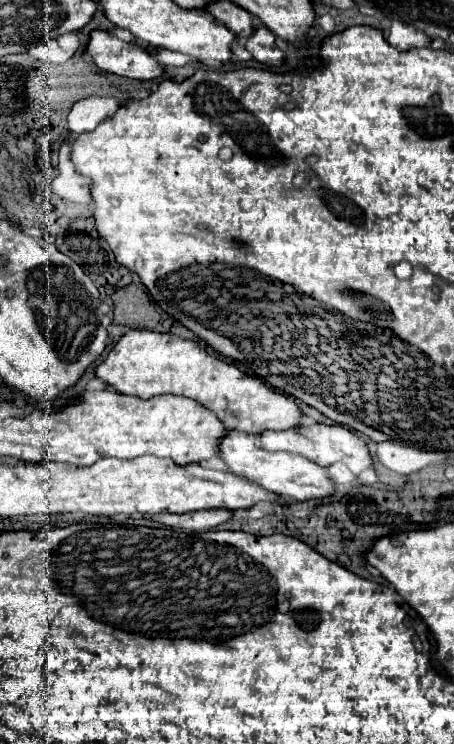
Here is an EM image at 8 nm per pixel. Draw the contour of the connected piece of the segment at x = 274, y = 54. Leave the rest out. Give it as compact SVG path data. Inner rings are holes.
M256 25L256 31L246 41L246 49L264 65L280 65L284 59L282 49L274 41L274 33L264 25Z

